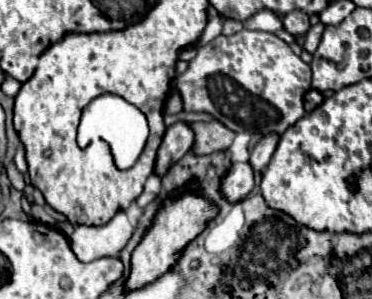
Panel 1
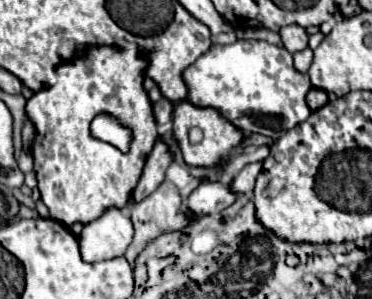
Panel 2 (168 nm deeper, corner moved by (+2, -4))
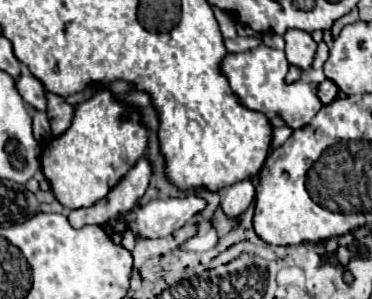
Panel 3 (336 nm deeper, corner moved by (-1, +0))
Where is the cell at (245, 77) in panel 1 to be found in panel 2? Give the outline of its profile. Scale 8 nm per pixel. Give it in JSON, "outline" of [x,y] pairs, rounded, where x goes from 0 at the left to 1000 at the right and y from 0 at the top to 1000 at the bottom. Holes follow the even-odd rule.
{"outline":[[[640,130],[624,151],[575,144],[548,184],[538,184],[505,231],[495,231],[489,264],[505,291],[500,331],[522,358],[570,358],[581,365],[613,411],[624,411],[651,445],[699,445],[726,465],[747,465],[763,438],[796,425],[839,378],[823,351],[823,311],[839,298],[828,251],[796,237],[785,177],[763,157],[731,151],[720,137],[694,130]]]}

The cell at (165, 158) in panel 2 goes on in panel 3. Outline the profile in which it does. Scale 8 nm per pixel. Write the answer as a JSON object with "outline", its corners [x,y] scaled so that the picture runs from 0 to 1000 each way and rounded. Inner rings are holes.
{"outline":[[[374,532],[341,585],[277,659],[255,692],[218,692],[185,712],[185,746],[202,766],[218,766],[228,753],[282,753],[288,739],[309,732],[320,712],[358,699],[374,672],[374,659],[390,652],[406,599],[406,552],[395,532]]]}

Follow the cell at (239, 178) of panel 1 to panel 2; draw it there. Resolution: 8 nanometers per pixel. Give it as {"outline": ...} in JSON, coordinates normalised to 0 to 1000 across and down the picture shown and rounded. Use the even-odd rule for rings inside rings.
{"outline":[[[581,605],[581,612],[543,612],[516,652],[505,659],[505,692],[527,719],[586,719],[608,692],[618,692],[634,672],[634,645],[618,619]]]}

